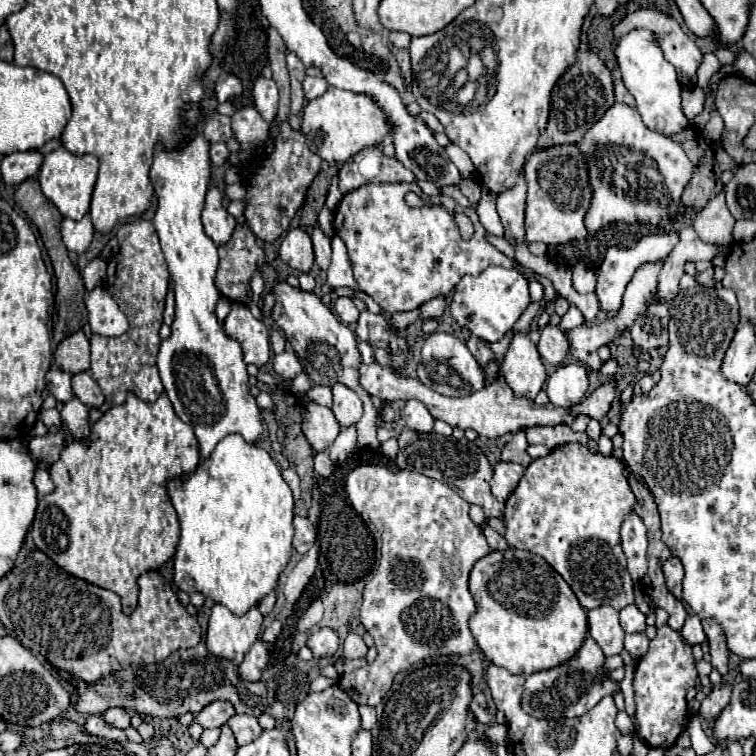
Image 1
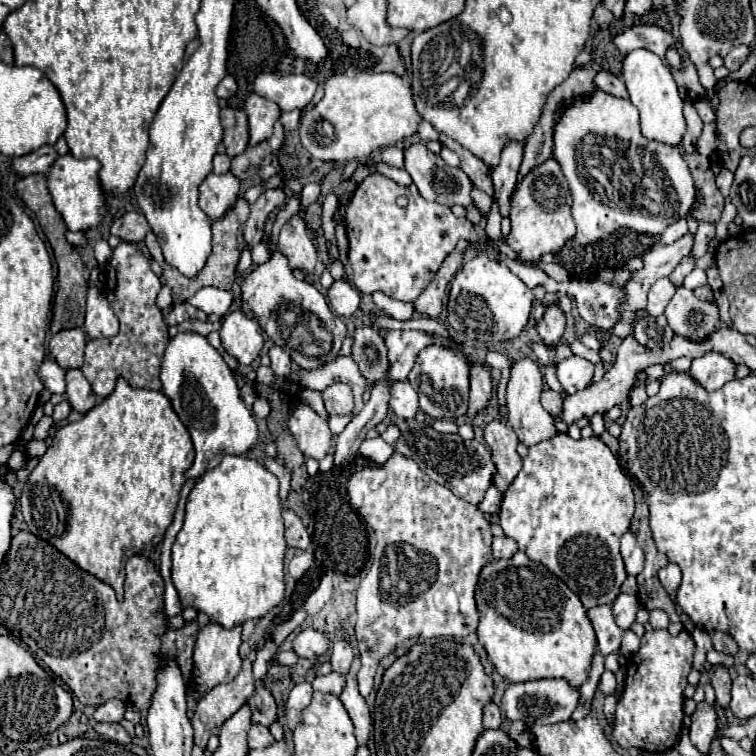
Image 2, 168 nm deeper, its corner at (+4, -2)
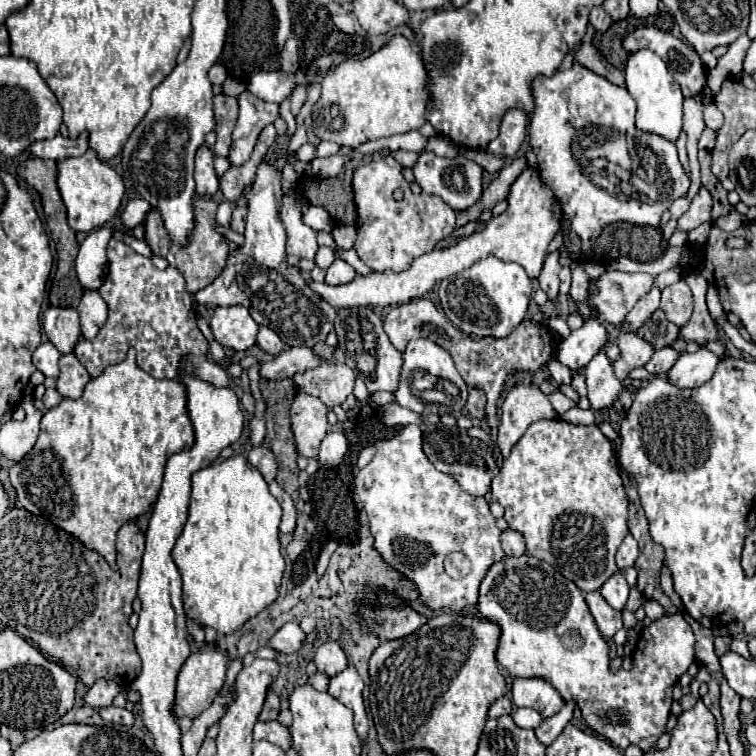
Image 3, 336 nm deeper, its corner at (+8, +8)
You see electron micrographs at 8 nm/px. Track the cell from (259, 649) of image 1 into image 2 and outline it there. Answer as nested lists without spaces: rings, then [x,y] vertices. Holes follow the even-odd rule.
[[[249,658],[243,660],[243,670],[235,676],[229,684],[219,684],[213,690],[209,690],[203,698],[197,702],[195,716],[191,720],[195,730],[195,744],[205,748],[207,738],[215,734],[221,724],[237,712],[247,698],[255,692],[255,678],[253,678],[253,664]]]

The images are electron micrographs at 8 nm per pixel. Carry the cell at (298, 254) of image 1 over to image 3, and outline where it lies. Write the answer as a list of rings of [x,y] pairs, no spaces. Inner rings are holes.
[[[293,196],[283,198],[281,206],[281,218],[287,232],[287,254],[293,254],[297,258],[315,260],[317,254],[317,232],[303,224],[301,220],[301,206]]]

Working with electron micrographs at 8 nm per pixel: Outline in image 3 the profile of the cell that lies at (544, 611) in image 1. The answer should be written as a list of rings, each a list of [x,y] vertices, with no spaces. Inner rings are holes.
[[[525,554],[493,564],[481,582],[477,608],[483,618],[501,626],[497,662],[501,668],[505,666],[513,678],[543,678],[551,682],[565,702],[573,702],[581,710],[581,718],[589,728],[623,750],[629,744],[639,746],[643,752],[655,748],[655,742],[665,732],[671,714],[673,684],[677,682],[679,674],[687,672],[687,668],[695,662],[695,634],[681,614],[663,616],[645,628],[633,656],[633,672],[621,668],[615,674],[611,672],[607,641],[585,604],[583,592],[571,580],[563,578],[549,562]]]

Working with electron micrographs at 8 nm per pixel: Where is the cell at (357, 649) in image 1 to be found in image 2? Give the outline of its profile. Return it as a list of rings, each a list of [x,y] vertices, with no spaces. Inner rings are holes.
[[[339,640],[333,644],[333,652],[331,652],[331,664],[333,670],[339,674],[347,674],[349,666],[353,662],[353,648],[349,646],[347,640]]]

